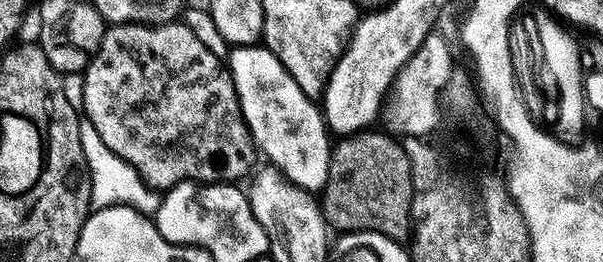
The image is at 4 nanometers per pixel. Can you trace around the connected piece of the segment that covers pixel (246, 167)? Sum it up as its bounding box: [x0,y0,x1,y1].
[81,21,257,193]

